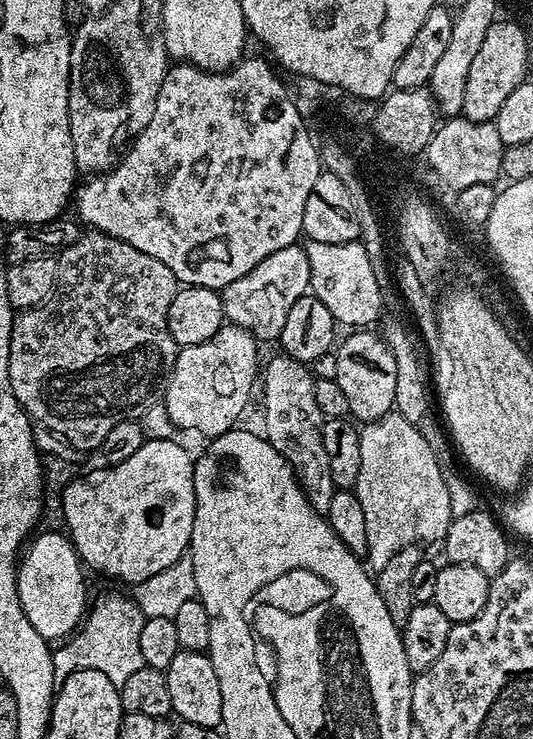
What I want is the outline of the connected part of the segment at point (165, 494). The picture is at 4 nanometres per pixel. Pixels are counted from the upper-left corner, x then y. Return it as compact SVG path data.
M148 438L135 454L126 458L126 462L99 467L70 481L64 488L63 527L81 561L89 569L97 568L116 580L125 580L129 586L135 586L185 559L192 542L196 517L193 453L188 453L172 440Z

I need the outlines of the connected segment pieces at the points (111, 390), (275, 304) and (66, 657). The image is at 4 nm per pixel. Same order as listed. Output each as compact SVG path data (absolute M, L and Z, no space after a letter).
M88 230L85 233L85 236L78 237L69 248L61 250L60 256L55 257L58 291L47 302L35 308L17 311L12 322L12 337L10 338L10 386L14 398L18 398L24 411L39 427L49 428L55 436L61 436L80 454L90 451L91 448L92 451L99 449L106 434L110 434L110 429L118 426L118 422L143 417L143 412L155 400L157 403L167 381L168 373L174 366L178 351L178 345L168 329L170 302L174 302L174 294L178 290L178 281L170 270L170 266L166 266L166 262L158 262L158 258L150 258L150 254L142 254L142 250L126 243L125 240L119 240L109 232Z
M299 243L286 246L270 258L258 262L250 274L242 274L234 282L230 282L220 292L224 318L227 323L247 328L253 334L260 334L263 328L268 328L272 338L279 337L282 326L286 322L286 314L290 314L290 306L298 302L310 288L310 262L308 253Z
M116 592L102 593L84 618L79 630L61 643L52 655L55 680L59 684L78 669L98 670L120 687L135 671L145 667L139 635L145 622L144 612L131 597Z

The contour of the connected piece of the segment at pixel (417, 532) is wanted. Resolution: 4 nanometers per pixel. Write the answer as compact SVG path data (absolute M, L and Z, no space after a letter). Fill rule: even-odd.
M395 410L382 418L365 423L359 429L362 466L358 470L354 489L358 502L362 502L362 514L366 514L366 538L368 539L367 563L379 570L398 554L398 550L423 545L423 540L443 541L454 519L450 510L450 494L446 482L442 482L442 470L430 442L420 433L417 425L406 422Z

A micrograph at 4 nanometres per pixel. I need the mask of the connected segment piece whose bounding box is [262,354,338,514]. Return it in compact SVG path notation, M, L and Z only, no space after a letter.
M277 354L268 365L262 368L262 388L264 384L264 429L263 435L287 460L296 473L300 489L306 494L310 506L315 512L327 514L330 502L337 492L330 474L328 451L322 438L324 412L318 406L316 398L316 380L309 365L283 354Z

